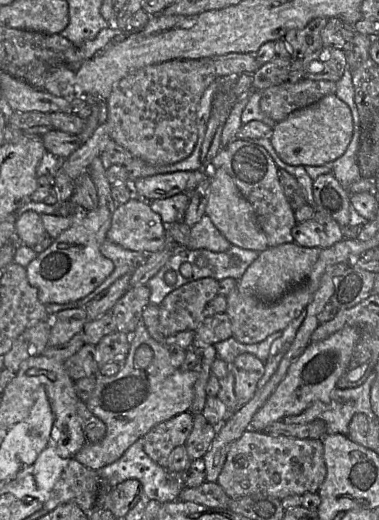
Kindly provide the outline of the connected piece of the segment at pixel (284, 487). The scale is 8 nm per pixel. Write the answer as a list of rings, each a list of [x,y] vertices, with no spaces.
[[[247,429],[230,447],[217,483],[231,499],[263,495],[283,500],[292,495],[317,493],[326,478],[321,439],[269,435]]]

